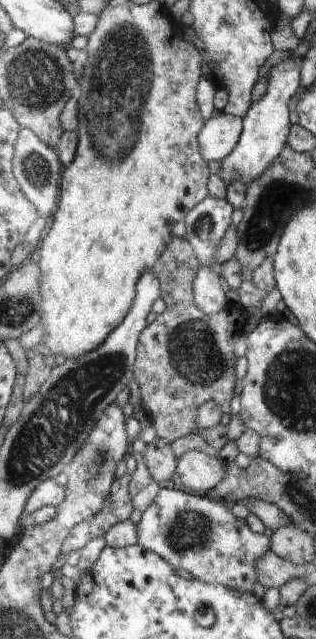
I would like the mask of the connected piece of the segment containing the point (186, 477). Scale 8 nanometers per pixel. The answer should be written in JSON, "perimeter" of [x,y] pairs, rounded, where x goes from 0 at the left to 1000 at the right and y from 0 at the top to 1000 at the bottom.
{"perimeter":[[[595,706],[560,717],[554,745],[582,761],[614,768],[668,772],[712,743],[706,723],[696,715]]]}

